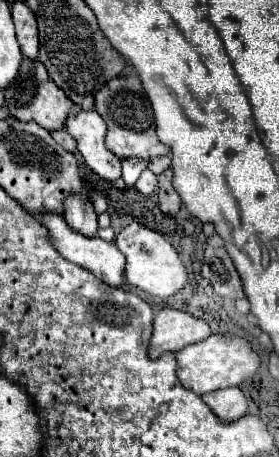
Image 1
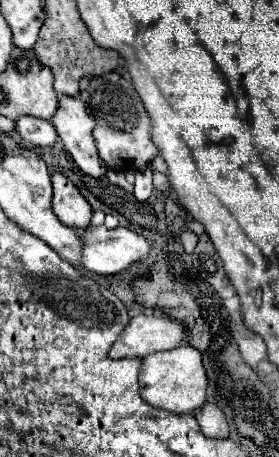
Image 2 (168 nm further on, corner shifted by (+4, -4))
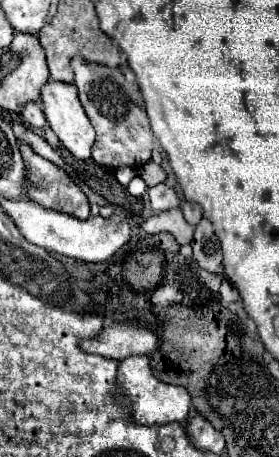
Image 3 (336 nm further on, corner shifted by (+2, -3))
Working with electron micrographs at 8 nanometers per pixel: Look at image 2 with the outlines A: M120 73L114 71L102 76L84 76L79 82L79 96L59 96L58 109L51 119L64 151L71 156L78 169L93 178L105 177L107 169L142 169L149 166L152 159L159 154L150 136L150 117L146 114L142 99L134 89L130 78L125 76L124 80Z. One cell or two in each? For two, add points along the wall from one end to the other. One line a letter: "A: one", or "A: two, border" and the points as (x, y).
A: two, border (79, 96), (87, 114), (94, 122), (91, 136), (97, 149), (97, 155), (107, 168)

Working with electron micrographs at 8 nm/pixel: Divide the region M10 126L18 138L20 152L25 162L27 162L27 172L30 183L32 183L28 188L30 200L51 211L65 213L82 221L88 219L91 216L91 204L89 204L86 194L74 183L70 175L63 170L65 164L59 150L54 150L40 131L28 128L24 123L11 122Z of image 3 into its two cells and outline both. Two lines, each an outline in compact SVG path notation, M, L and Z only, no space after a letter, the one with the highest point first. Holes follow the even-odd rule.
M11 122L11 128L14 130L15 136L31 146L32 152L36 153L39 157L44 157L48 161L63 168L65 166L59 150L54 150L52 146L44 139L40 131L35 131L33 128L28 128L24 123Z
M18 139L19 149L27 162L27 172L32 185L28 188L30 200L39 203L40 206L51 211L58 211L58 213L65 213L76 219L85 221L91 216L91 204L89 204L86 194L81 191L80 187L74 183L73 179L63 168L39 157L32 152L31 146Z

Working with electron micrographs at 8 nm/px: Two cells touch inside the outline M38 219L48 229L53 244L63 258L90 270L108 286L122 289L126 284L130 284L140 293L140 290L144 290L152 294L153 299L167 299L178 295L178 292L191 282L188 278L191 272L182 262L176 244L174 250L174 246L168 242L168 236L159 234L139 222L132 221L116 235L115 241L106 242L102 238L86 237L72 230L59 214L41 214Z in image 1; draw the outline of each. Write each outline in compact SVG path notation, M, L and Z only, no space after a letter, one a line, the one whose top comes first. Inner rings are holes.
M41 214L38 219L48 229L53 244L56 246L58 252L62 254L63 258L66 258L69 262L73 262L73 264L81 265L83 268L90 270L90 272L93 272L97 278L105 282L105 284L108 284L108 286L120 289L126 286L126 256L123 256L122 252L115 247L115 241L106 242L99 237L90 238L79 234L77 231L72 230L66 224L63 216L59 214Z
M132 221L122 229L115 237L115 247L126 256L125 273L127 284L135 287L142 293L152 294L153 299L167 299L178 295L178 292L185 289L191 282L188 278L191 272L186 269L185 263L181 260L181 253L176 244L174 246L168 242L168 236L147 228L139 222Z

